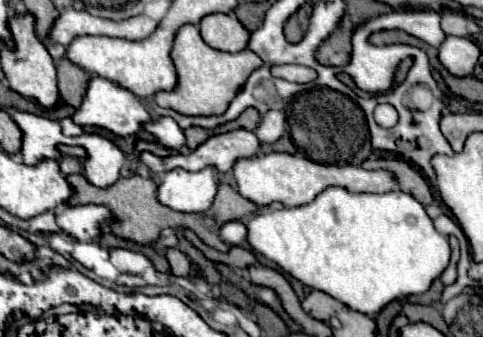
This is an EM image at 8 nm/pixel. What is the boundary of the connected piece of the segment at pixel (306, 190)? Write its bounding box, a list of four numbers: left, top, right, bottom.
[233,154,397,206]

